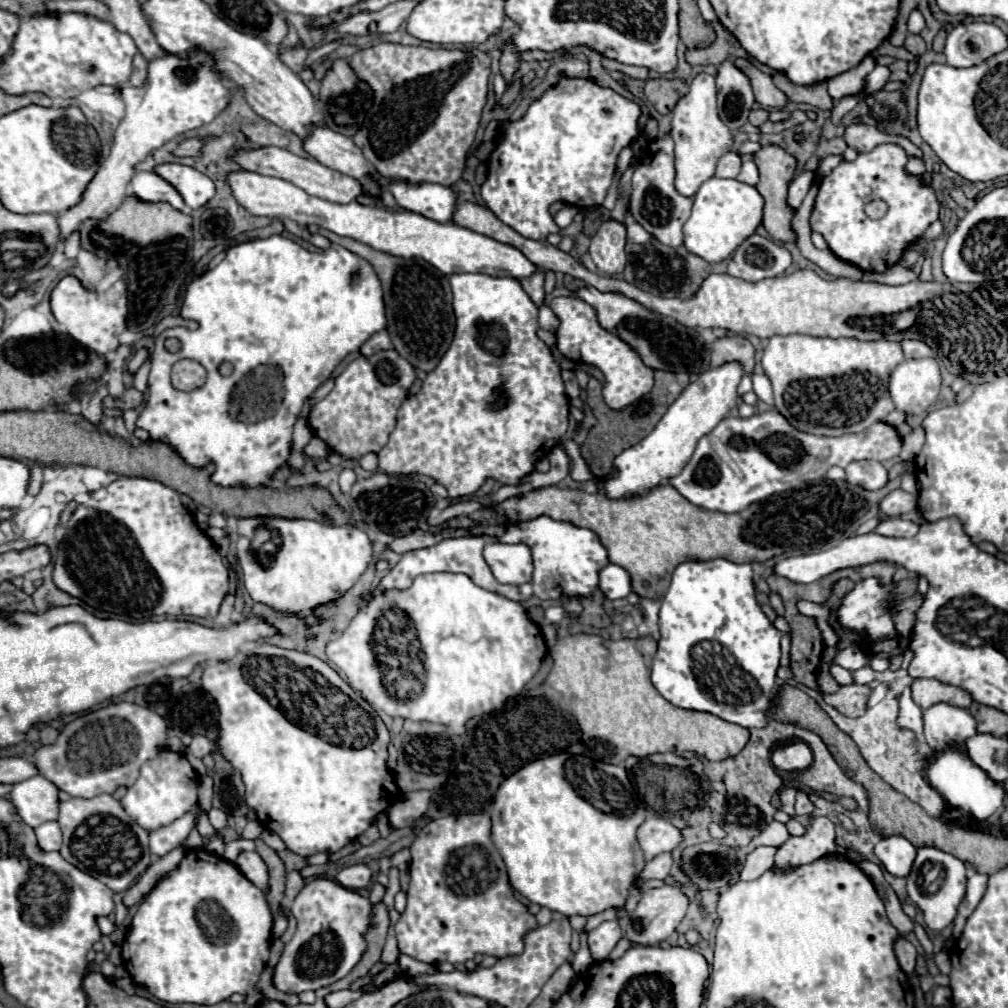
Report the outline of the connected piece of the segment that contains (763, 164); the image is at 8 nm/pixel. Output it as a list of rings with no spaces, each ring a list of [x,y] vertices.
[[[767,144],[767,146],[761,146],[761,150],[757,150],[753,154],[753,160],[759,168],[759,184],[755,186],[759,190],[759,194],[765,198],[765,206],[763,206],[763,226],[765,230],[771,234],[771,238],[775,240],[781,240],[781,242],[793,242],[793,232],[791,232],[791,216],[793,216],[793,210],[785,204],[785,196],[787,196],[787,186],[789,182],[793,180],[793,174],[795,174],[795,158],[785,152],[781,146],[775,146],[775,144]]]

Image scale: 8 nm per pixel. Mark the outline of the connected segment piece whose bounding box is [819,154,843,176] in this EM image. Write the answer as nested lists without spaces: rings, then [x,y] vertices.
[[[833,154],[833,156],[827,156],[823,162],[821,162],[821,168],[819,168],[819,174],[821,176],[827,176],[839,162],[843,160],[843,154]]]

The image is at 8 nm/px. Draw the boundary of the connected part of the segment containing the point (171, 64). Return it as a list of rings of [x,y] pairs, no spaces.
[[[195,52],[189,60],[167,54],[149,62],[147,82],[139,88],[121,86],[115,92],[125,100],[127,112],[115,130],[115,140],[109,156],[97,170],[97,176],[89,182],[85,196],[77,208],[69,208],[69,212],[59,214],[59,230],[61,242],[65,242],[85,220],[105,220],[113,214],[123,200],[127,198],[127,186],[135,172],[135,164],[145,160],[145,156],[153,148],[161,148],[169,140],[185,134],[187,130],[201,128],[209,124],[227,104],[229,104],[229,88],[225,82],[211,70],[213,60],[205,56],[205,52]]]

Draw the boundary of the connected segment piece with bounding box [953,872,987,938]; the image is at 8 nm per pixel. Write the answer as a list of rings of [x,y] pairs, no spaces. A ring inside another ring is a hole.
[[[973,872],[973,874],[967,878],[967,892],[965,892],[963,902],[959,904],[959,912],[957,912],[955,926],[953,926],[953,936],[955,936],[955,938],[961,936],[963,926],[965,926],[965,920],[969,918],[969,914],[977,908],[979,900],[983,898],[985,886],[987,886],[987,876],[985,876],[985,874]]]

